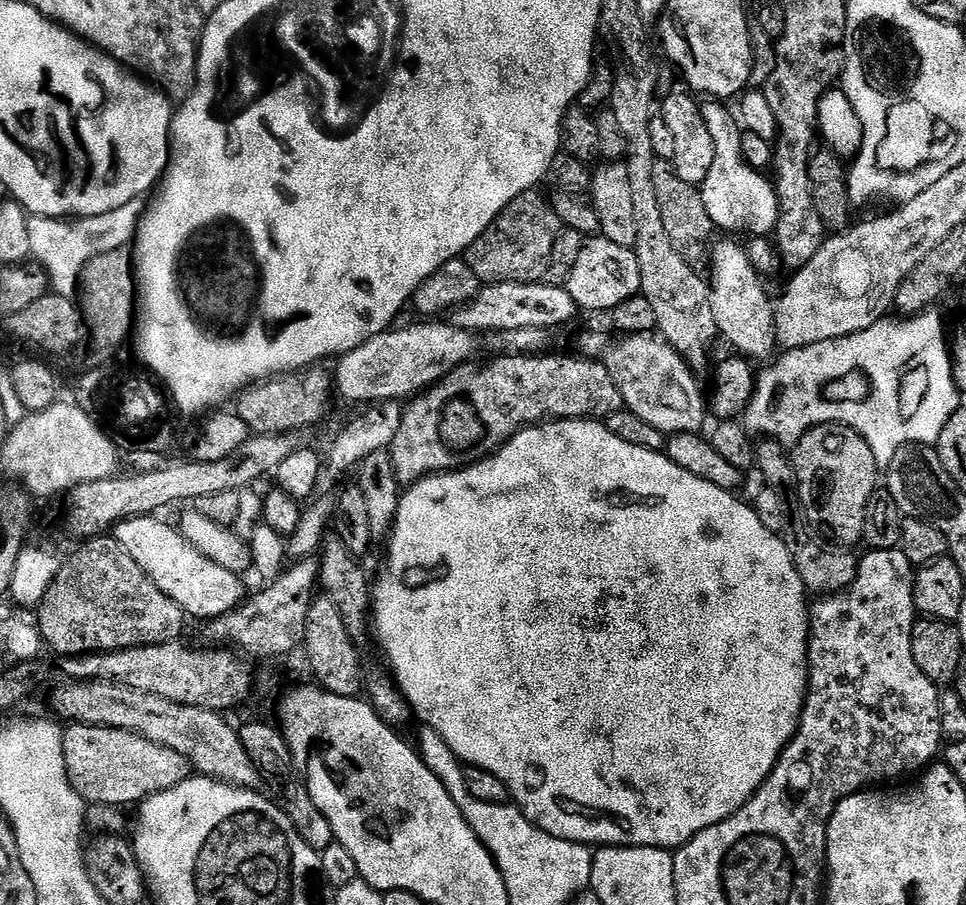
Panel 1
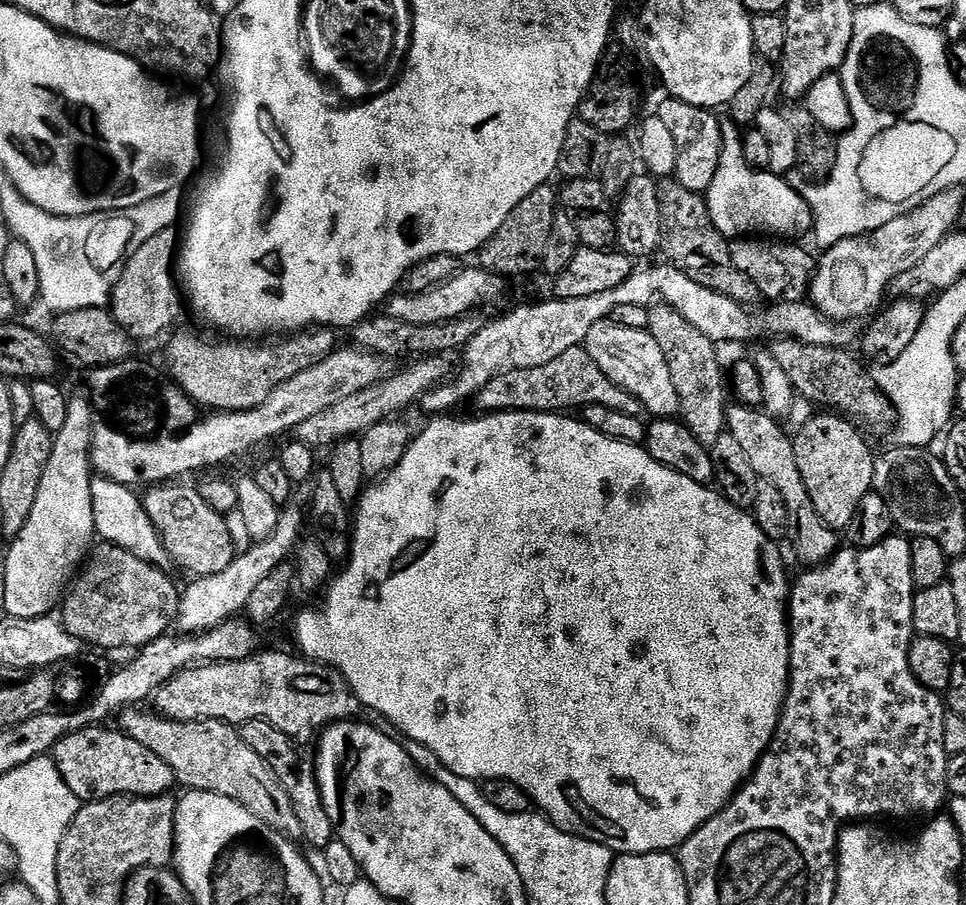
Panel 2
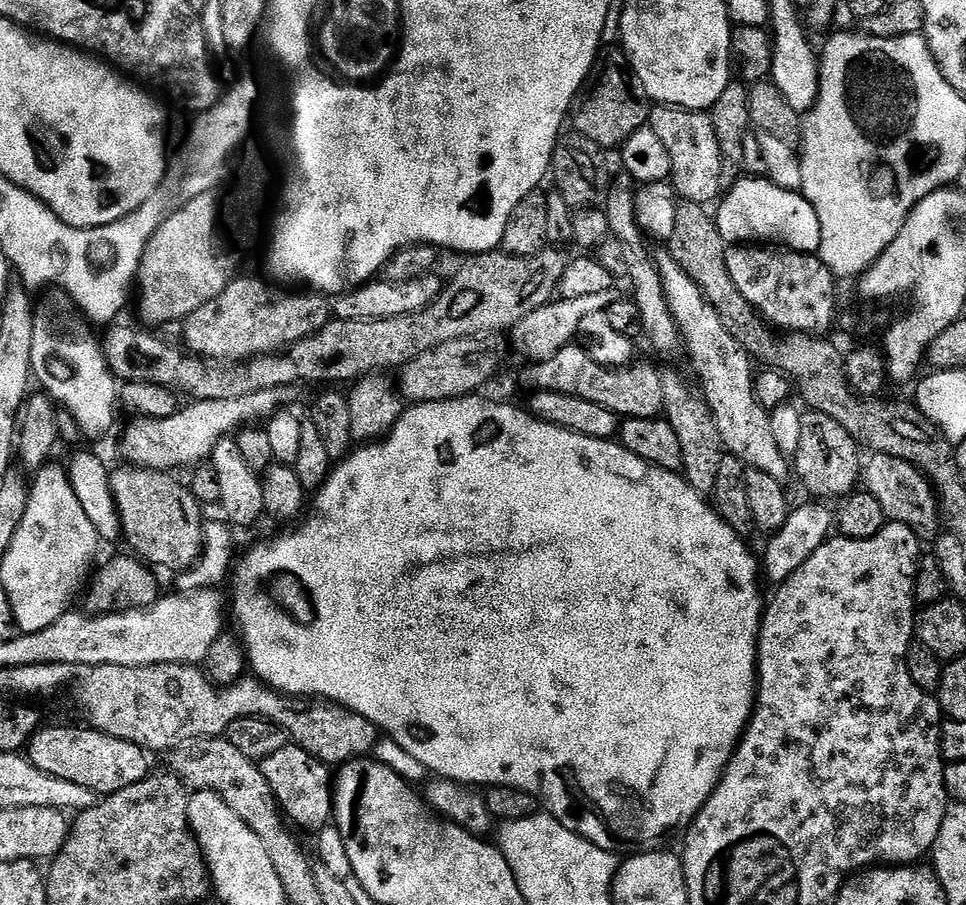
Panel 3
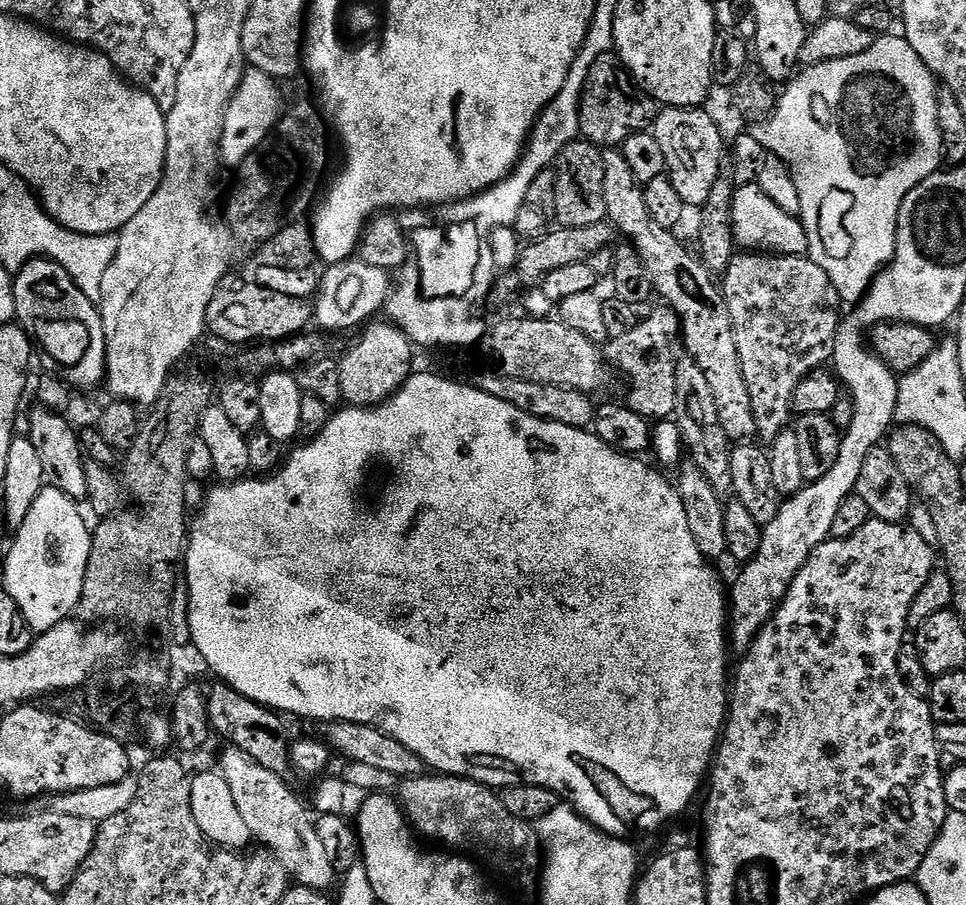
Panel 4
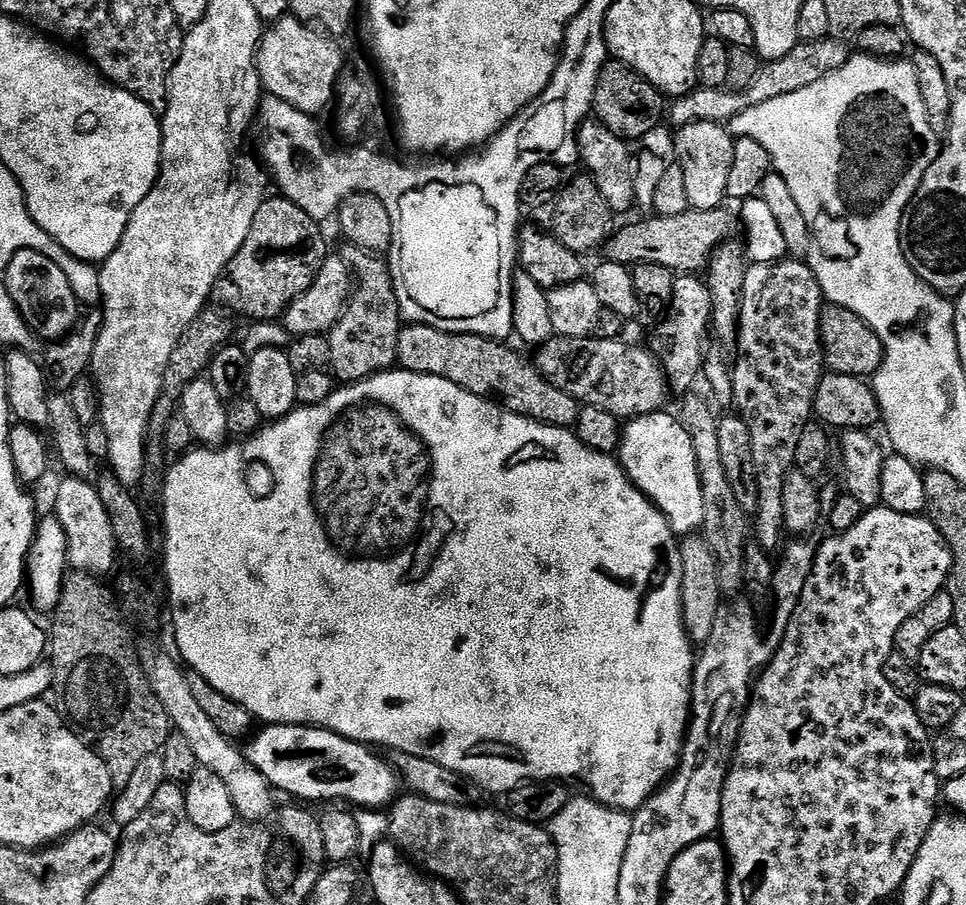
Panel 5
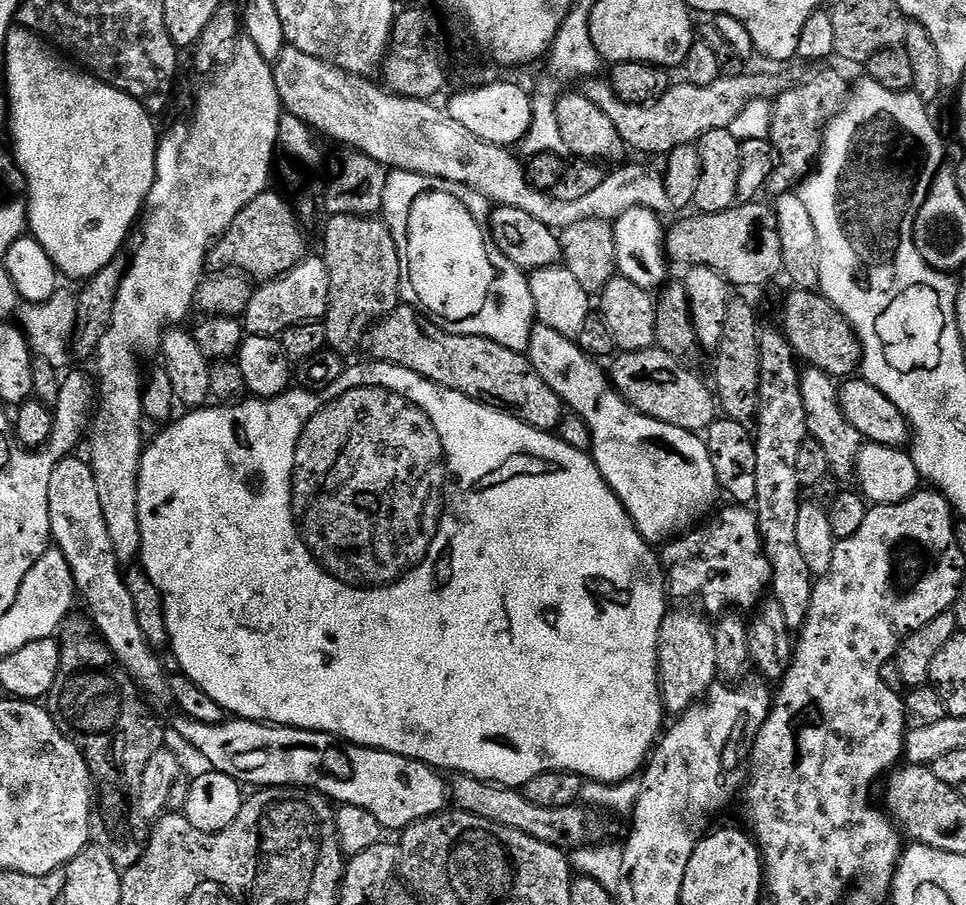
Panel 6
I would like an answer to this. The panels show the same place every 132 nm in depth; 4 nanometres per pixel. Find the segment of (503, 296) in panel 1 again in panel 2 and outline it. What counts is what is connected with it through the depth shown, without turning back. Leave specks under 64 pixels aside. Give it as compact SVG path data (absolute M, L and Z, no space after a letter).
M464 266L461 267L454 278L450 278L446 282L442 282L438 286L426 290L422 294L405 292L403 294L389 296L386 301L386 315L394 318L398 322L406 322L410 326L434 326L447 320L457 320L458 318L469 315L473 310L480 310L476 308L484 308L487 304L492 304L495 300L502 299L504 296L504 284L506 284L506 280L503 276L493 276L492 273L479 266L473 266L473 268Z

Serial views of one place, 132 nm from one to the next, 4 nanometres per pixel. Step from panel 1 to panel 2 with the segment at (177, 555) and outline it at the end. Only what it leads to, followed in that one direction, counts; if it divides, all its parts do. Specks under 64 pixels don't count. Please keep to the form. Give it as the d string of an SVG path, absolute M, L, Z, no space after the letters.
M107 478L93 479L92 505L96 536L103 543L117 544L122 550L130 550L130 554L134 554L134 558L142 558L142 562L167 569L170 561L162 538L146 514L143 499L132 492L135 491L126 484L119 484Z

